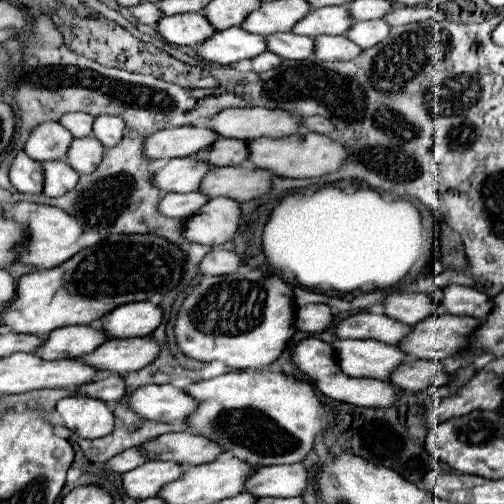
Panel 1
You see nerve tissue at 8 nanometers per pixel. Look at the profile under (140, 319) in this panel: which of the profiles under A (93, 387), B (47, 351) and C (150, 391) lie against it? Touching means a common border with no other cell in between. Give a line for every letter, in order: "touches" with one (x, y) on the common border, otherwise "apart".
A: apart
B: touches (102, 331)
C: apart

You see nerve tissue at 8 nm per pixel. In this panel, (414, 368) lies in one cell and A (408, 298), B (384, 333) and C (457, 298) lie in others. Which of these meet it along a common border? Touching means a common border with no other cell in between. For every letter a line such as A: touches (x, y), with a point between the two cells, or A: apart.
A: apart
B: apart
C: apart

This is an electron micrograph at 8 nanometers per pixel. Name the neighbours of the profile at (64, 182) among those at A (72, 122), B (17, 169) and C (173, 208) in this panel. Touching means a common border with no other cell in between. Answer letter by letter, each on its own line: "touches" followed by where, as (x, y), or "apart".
A: apart
B: touches (43, 177)
C: apart

